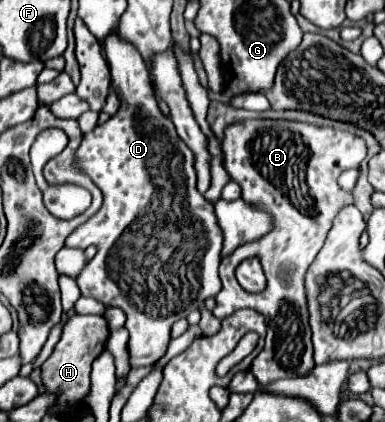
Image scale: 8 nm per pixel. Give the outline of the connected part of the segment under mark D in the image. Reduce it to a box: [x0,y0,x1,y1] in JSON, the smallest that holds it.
[66,32,222,368]

